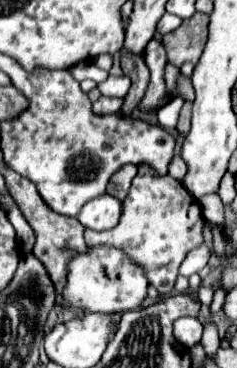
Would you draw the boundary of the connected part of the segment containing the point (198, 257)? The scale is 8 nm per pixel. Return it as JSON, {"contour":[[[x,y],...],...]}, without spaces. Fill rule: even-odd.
{"contour":[[[202,243],[198,249],[194,249],[194,251],[190,251],[190,253],[186,255],[184,263],[180,265],[180,275],[190,277],[192,273],[198,273],[200,269],[206,267],[208,259],[210,259],[210,249]]]}

